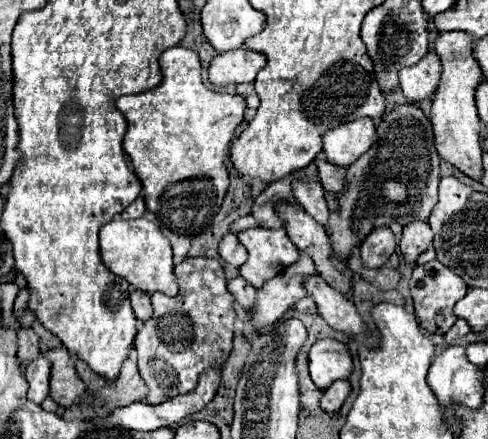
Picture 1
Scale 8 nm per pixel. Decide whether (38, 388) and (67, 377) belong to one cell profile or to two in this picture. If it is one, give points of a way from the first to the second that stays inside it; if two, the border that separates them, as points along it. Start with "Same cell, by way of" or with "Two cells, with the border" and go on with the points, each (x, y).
Two cells, with the border (41, 354), (48, 361), (50, 361), (51, 365), (49, 395)

